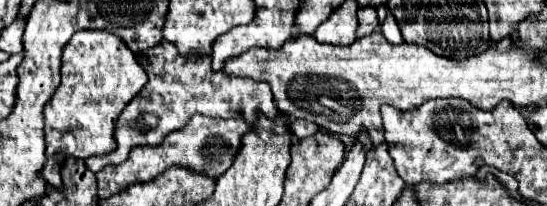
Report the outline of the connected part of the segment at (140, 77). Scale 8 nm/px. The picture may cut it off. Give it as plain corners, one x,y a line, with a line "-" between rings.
79,31
63,49
61,85
45,105
45,145
47,161
39,175
53,189
61,189
61,165
67,157
87,159
117,149
115,125
123,109
147,83
147,73
135,55
115,35
105,31

